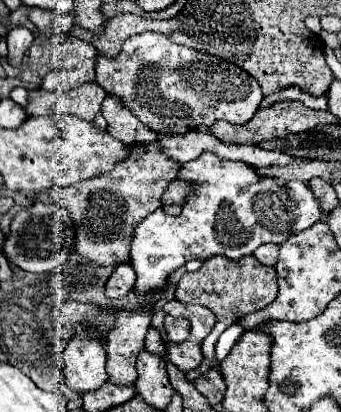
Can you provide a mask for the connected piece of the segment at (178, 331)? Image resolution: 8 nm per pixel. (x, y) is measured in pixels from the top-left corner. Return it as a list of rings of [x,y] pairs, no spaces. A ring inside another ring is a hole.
[[[165,316],[165,322],[163,322],[163,328],[165,328],[165,334],[167,334],[167,340],[169,342],[185,342],[187,336],[189,336],[189,320],[185,318],[175,318],[175,316]]]

